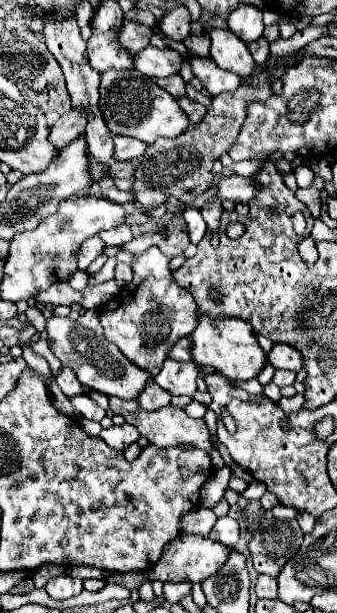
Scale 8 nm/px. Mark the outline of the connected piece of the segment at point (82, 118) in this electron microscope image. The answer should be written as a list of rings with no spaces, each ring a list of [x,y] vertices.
[[[71,108],[67,114],[63,114],[53,126],[51,126],[51,144],[53,146],[67,146],[67,142],[73,142],[79,134],[85,132],[87,124],[87,112],[79,108]]]

